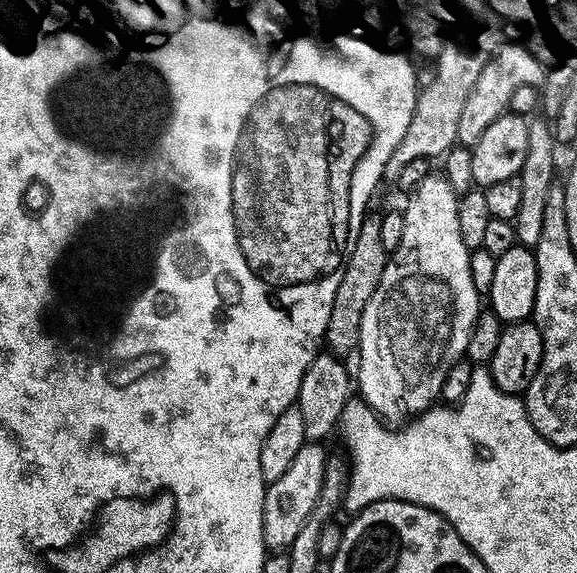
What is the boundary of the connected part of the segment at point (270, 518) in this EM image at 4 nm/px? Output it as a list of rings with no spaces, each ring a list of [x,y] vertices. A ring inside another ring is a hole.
[[[318,441],[305,443],[300,449],[300,453],[296,453],[292,465],[288,465],[284,477],[272,481],[266,488],[262,532],[264,533],[264,542],[271,552],[278,553],[283,549],[289,549],[293,545],[300,529],[308,521],[317,498],[320,497],[328,460],[328,452],[326,453],[322,446],[323,444]]]

